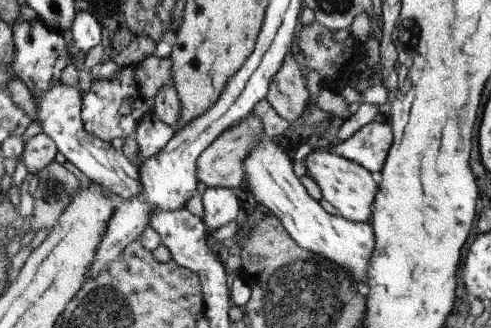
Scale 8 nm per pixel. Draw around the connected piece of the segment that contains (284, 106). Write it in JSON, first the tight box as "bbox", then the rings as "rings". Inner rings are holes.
{"bbox":[264,53,309,121],"rings":[[[291,53],[283,56],[279,69],[271,76],[264,97],[275,113],[287,121],[293,121],[301,115],[309,103],[309,92],[301,77],[298,61]]]}

